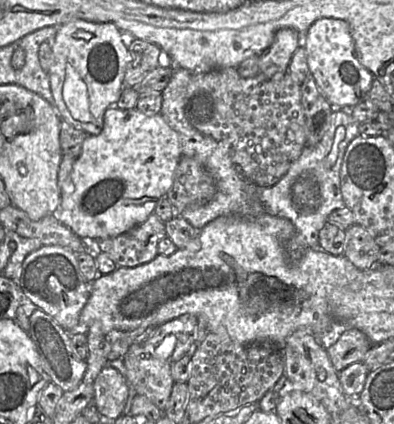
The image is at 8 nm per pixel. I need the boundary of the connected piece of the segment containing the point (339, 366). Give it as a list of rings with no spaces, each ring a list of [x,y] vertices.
[[[349,327],[326,352],[334,369],[339,372],[353,363],[363,362],[372,345],[362,331]]]

